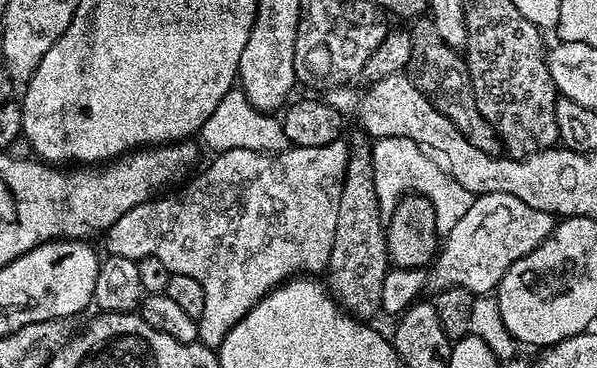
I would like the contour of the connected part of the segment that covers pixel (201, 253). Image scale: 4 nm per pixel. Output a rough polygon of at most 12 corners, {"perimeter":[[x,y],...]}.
{"perimeter":[[348,146],[214,154],[105,231],[204,288],[217,348],[325,271]]}

